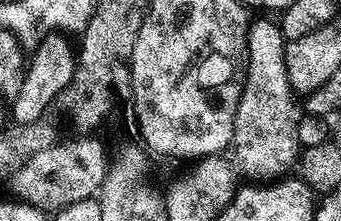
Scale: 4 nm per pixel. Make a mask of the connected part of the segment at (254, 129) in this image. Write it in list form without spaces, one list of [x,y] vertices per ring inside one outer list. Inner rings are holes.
[[[268,18],[257,22],[255,19],[249,27],[244,91],[234,116],[231,149],[236,150],[239,169],[253,174],[256,180],[276,180],[287,175],[291,171],[288,169],[297,165],[302,149],[296,135],[302,110],[296,107],[298,98],[286,76],[285,41],[284,33],[273,19],[272,22]]]

